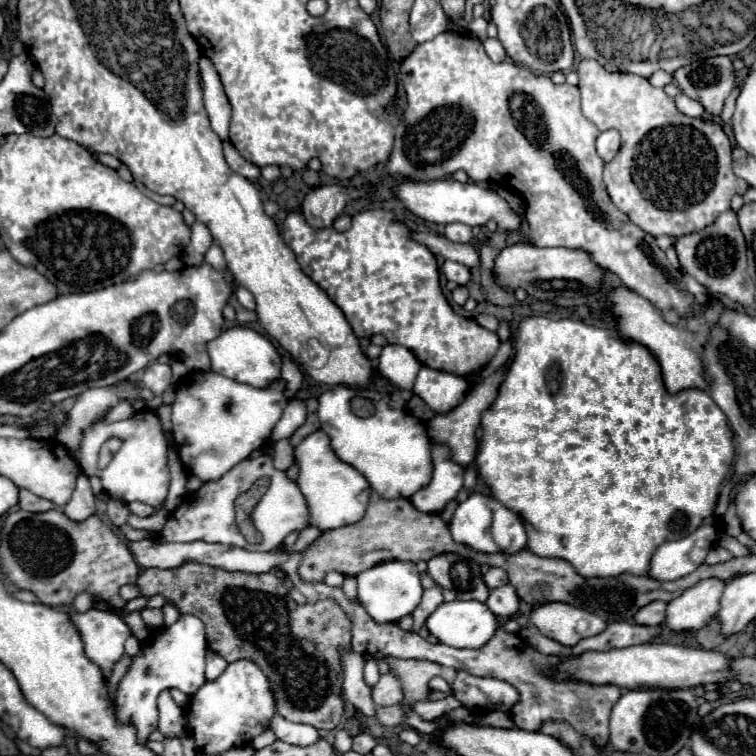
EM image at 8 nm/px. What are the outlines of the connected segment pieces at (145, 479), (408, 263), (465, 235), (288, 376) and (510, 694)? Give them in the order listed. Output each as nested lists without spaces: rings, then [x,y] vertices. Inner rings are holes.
[[[138,410],[128,420],[118,420],[112,424],[96,422],[84,432],[84,438],[80,444],[80,466],[84,468],[86,474],[100,476],[104,492],[110,498],[116,498],[122,502],[138,500],[154,508],[162,506],[170,486],[170,470],[168,470],[168,444],[162,434],[158,416],[152,410]],[[110,438],[122,440],[122,446],[114,454],[112,462],[102,470],[98,468],[98,452],[100,452],[100,446]]]
[[[366,210],[352,216],[352,228],[346,232],[336,232],[332,228],[314,230],[306,224],[300,212],[288,212],[282,230],[284,242],[296,254],[296,260],[306,276],[310,276],[332,302],[344,312],[354,334],[358,338],[370,338],[374,334],[384,334],[390,344],[400,344],[412,350],[424,366],[452,372],[458,376],[470,376],[484,368],[500,346],[496,332],[478,326],[472,318],[456,314],[446,302],[440,280],[438,264],[434,254],[410,238],[410,230],[398,222],[392,212],[386,210]]]
[[[446,224],[446,232],[444,236],[452,242],[460,242],[466,244],[472,240],[472,228],[466,224]]]
[[[286,354],[282,356],[282,378],[284,378],[286,384],[288,384],[286,396],[292,398],[292,396],[298,392],[300,384],[302,384],[302,372],[300,372],[300,368],[296,366],[296,362],[294,362],[290,356],[286,356]]]
[[[458,670],[452,692],[468,708],[508,712],[518,702],[518,692],[512,684],[496,678],[478,678],[464,670]]]

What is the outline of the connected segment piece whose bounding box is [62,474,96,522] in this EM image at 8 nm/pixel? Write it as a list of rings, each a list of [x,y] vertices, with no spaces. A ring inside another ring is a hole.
[[[80,474],[76,488],[74,488],[74,494],[72,494],[70,502],[62,506],[62,512],[74,522],[82,522],[88,516],[92,516],[94,510],[96,510],[96,496],[90,490],[88,478],[84,474]]]

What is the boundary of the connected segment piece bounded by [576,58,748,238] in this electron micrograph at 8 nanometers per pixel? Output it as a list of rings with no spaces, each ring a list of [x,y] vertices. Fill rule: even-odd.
[[[594,58],[580,60],[576,72],[580,76],[578,88],[582,94],[584,116],[600,130],[616,128],[622,136],[618,154],[604,166],[604,186],[614,206],[644,232],[676,238],[698,232],[712,224],[718,214],[730,210],[730,198],[734,194],[744,194],[748,190],[748,184],[732,172],[732,144],[718,122],[680,114],[674,106],[674,98],[666,96],[662,88],[654,88],[646,78],[636,74],[606,72]]]

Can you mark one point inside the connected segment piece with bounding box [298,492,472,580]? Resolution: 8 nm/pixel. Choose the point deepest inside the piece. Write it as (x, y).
(392, 529)

